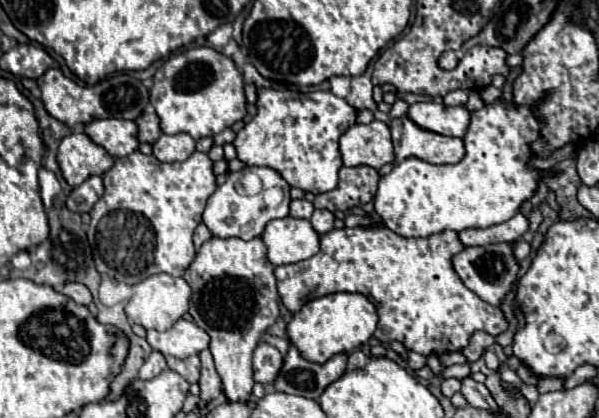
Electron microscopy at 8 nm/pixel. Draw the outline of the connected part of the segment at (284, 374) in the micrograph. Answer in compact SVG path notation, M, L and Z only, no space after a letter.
M291 346L273 382L273 388L279 392L317 400L321 392L345 372L345 366L347 366L345 354L337 354L329 358L327 362L317 364L317 362L309 362L307 358L303 358L299 350Z

